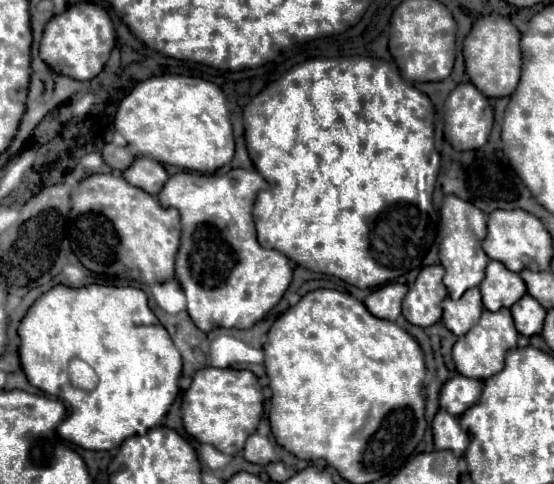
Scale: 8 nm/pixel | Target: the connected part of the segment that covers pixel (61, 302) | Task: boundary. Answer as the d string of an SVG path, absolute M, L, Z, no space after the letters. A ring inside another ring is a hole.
M58 284L44 292L26 312L18 326L20 336L20 362L28 382L42 392L60 398L68 406L68 416L58 426L58 434L80 448L86 450L112 450L118 448L126 438L136 434L146 434L154 428L168 412L170 404L178 396L178 380L182 372L182 358L176 350L170 334L148 308L148 298L140 288L134 286L104 286L86 284L80 288L70 288ZM72 358L88 362L96 376L96 390L74 388L68 380L66 368Z

